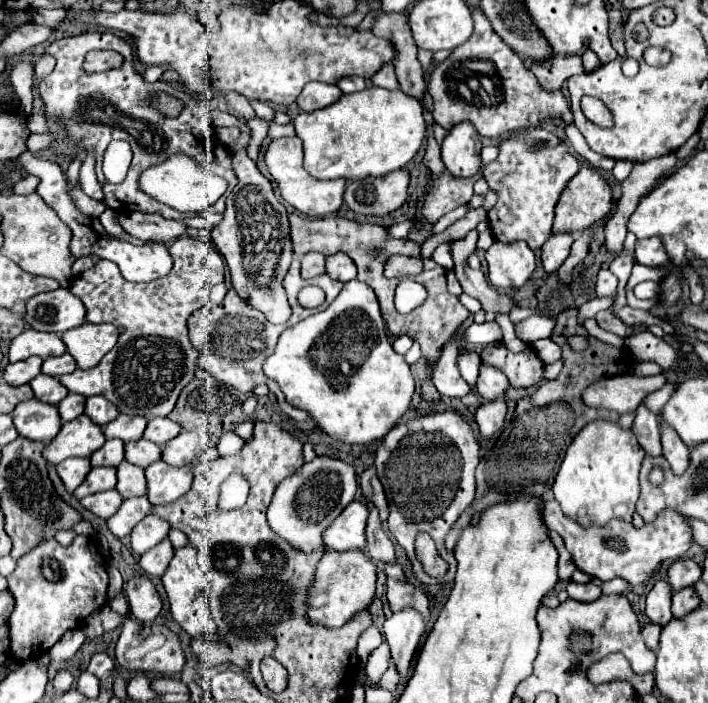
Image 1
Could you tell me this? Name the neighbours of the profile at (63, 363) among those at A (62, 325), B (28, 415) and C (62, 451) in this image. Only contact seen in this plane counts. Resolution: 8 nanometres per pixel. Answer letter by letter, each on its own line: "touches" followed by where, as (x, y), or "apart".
A: apart
B: apart
C: apart

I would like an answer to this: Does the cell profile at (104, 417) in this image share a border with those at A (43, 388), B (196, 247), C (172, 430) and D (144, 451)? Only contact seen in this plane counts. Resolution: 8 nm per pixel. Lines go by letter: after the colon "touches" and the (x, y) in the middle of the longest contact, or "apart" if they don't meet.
A: apart
B: touches (108, 399)
C: apart
D: apart

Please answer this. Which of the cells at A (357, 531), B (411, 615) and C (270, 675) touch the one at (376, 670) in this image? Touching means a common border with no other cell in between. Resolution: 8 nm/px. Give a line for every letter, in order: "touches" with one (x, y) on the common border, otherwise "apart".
A: apart
B: touches (388, 649)
C: apart

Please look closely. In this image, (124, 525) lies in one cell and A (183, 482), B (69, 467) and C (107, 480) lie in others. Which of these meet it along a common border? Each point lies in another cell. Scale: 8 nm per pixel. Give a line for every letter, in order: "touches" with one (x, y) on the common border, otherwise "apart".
A: touches (149, 500)
B: apart
C: apart

